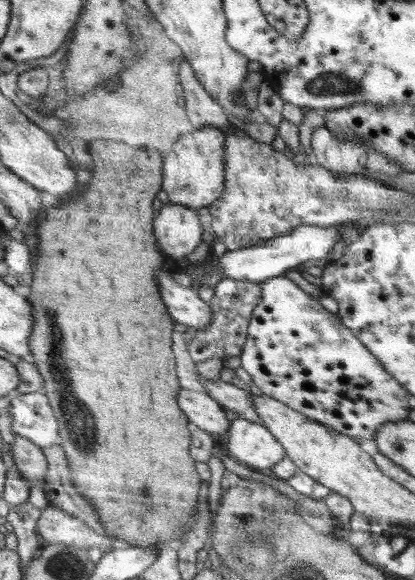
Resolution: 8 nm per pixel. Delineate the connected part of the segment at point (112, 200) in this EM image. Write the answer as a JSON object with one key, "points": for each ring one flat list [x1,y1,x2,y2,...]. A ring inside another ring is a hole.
{"points":[[115,140,93,141,89,150,97,164,97,178,91,182,93,186,85,186,81,198,69,198,69,202,63,202,61,206,42,210,45,216,38,222,41,244,35,251,33,292,27,290,27,297,33,298,32,304,37,308,33,356,44,374,46,393,60,419,63,446,76,487,98,508,119,545,155,547,162,551,167,543,176,547,179,540,185,540,202,482,195,470,195,459,189,456,192,442,187,415,177,406,177,394,181,390,174,349,177,322,160,287,159,270,165,264,165,256,161,254,163,249,156,235,155,200,164,190,165,159,161,153,148,151]]}

